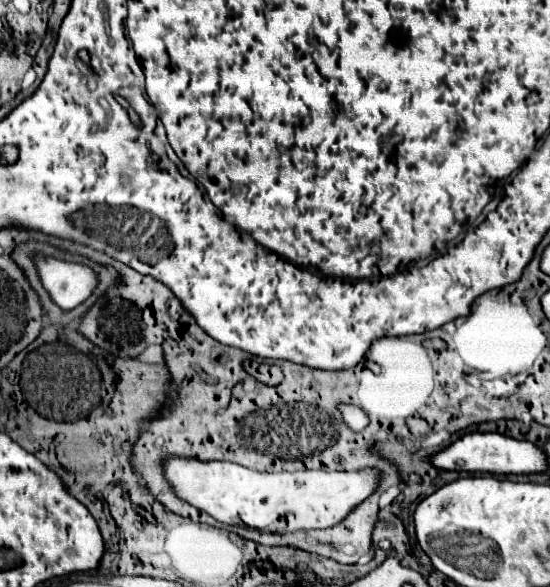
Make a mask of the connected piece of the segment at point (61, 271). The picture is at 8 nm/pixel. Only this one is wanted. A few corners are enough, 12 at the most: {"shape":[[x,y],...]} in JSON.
{"shape":[[35,255],[39,281],[61,311],[97,287],[89,265]]}

